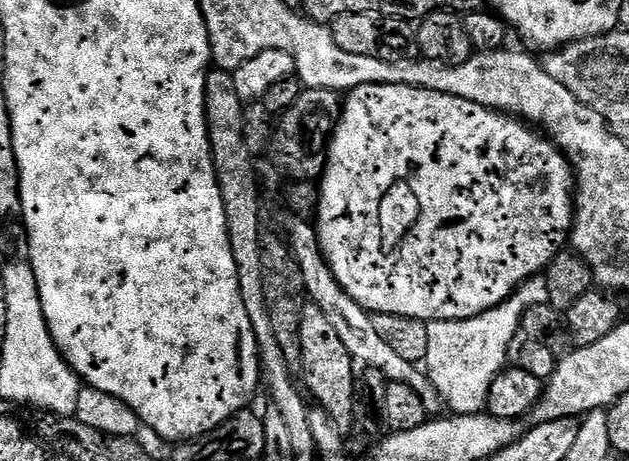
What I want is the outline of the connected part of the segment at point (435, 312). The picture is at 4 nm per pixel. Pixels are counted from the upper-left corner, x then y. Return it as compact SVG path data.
M369 83L360 85L356 90L345 96L342 109L342 118L338 120L338 128L334 131L334 137L330 142L330 154L326 158L326 170L320 180L320 196L318 199L318 214L316 216L316 228L318 233L319 249L322 250L324 261L331 270L333 277L348 293L352 300L356 301L369 313L392 313L400 317L412 317L423 321L436 319L467 319L476 317L496 305L500 305L513 291L517 291L520 284L528 281L534 275L543 274L549 267L558 252L567 246L568 236L574 226L574 213L576 210L576 176L566 154L560 151L551 139L546 138L541 131L530 126L529 123L515 119L513 115L503 115L501 111L493 111L484 105L476 105L472 101L464 101L460 97L452 97L444 93L436 93L419 87L409 87L399 83Z

